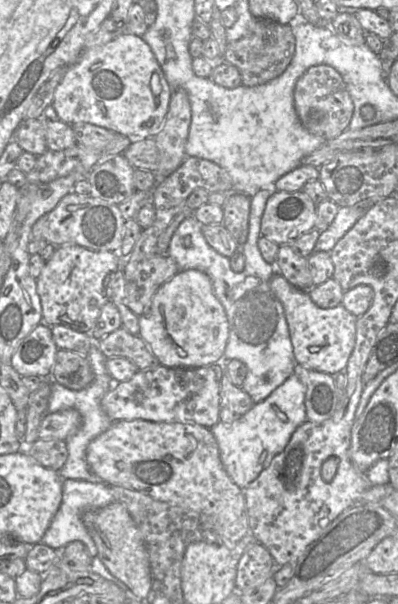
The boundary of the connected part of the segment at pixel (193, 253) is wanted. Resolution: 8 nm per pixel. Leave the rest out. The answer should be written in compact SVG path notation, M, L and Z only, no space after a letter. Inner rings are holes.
M273 188L261 189L251 199L249 234L247 241L240 247L245 258L242 272L234 272L230 267L229 258L208 245L202 233L202 224L192 216L180 223L168 248L168 256L175 261L180 271L196 269L206 273L211 279L214 294L222 304L229 323L229 338L221 363L238 359L246 365L247 375L241 387L255 404L265 400L294 374L296 365L283 306L269 285L270 279L277 270L274 264L264 260L258 248L261 219L273 191ZM186 236L191 237L191 244L188 247L184 245Z

